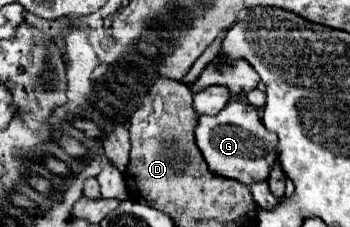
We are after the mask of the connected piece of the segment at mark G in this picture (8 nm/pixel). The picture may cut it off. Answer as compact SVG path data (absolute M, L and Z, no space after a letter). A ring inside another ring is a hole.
M230 101L218 115L202 115L194 129L198 149L212 173L236 179L244 185L268 177L276 161L276 135L266 131L258 111L242 101Z

